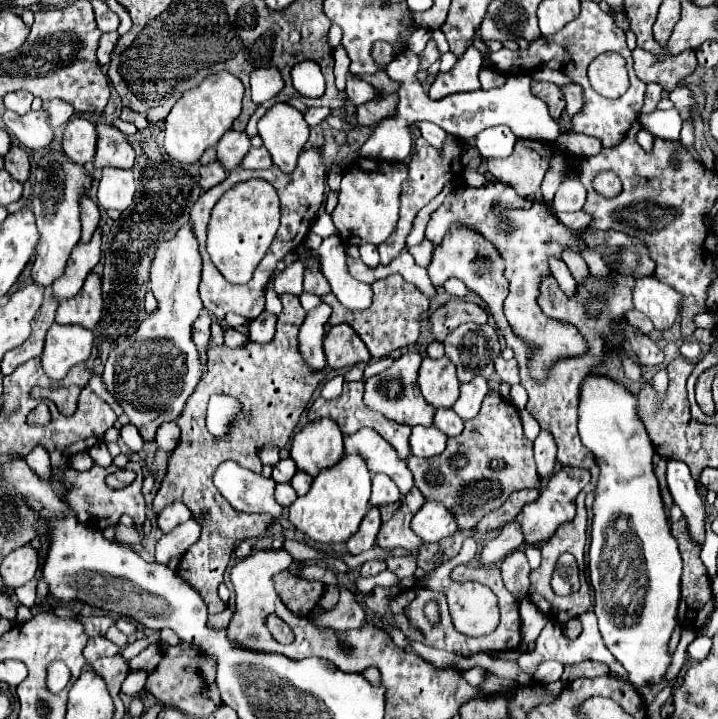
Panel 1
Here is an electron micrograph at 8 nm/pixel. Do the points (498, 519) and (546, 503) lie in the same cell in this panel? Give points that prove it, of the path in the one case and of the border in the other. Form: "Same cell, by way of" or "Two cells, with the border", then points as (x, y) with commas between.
Two cells, with the border (516, 519), (516, 517), (521, 513), (521, 510), (527, 504), (534, 502), (539, 497), (541, 490)

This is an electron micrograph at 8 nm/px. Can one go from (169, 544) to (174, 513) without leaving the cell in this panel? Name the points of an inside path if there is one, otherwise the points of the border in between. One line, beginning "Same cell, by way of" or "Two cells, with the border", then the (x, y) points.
Two cells, with the border (163, 535), (172, 532), (176, 527), (179, 527), (181, 524), (187, 523), (192, 517)

